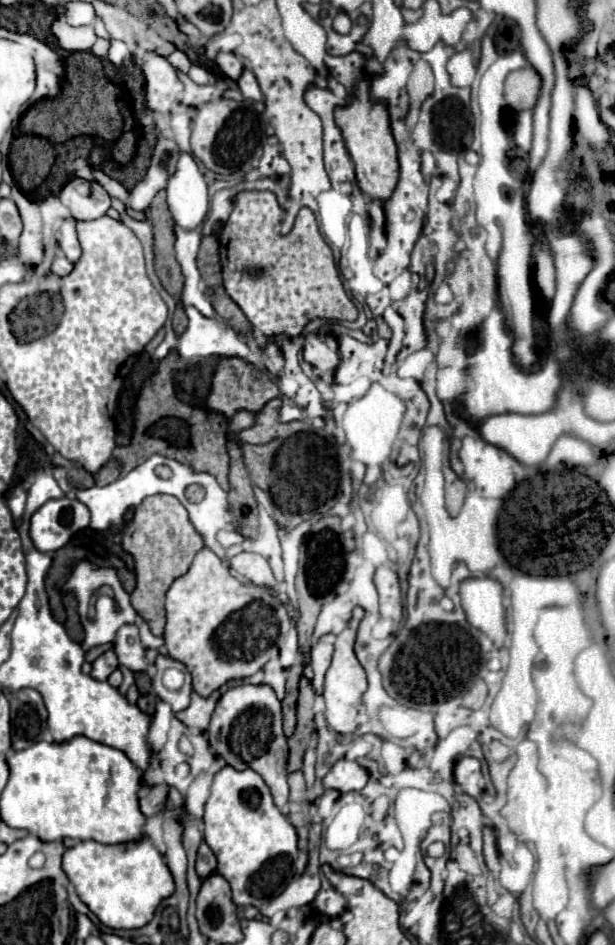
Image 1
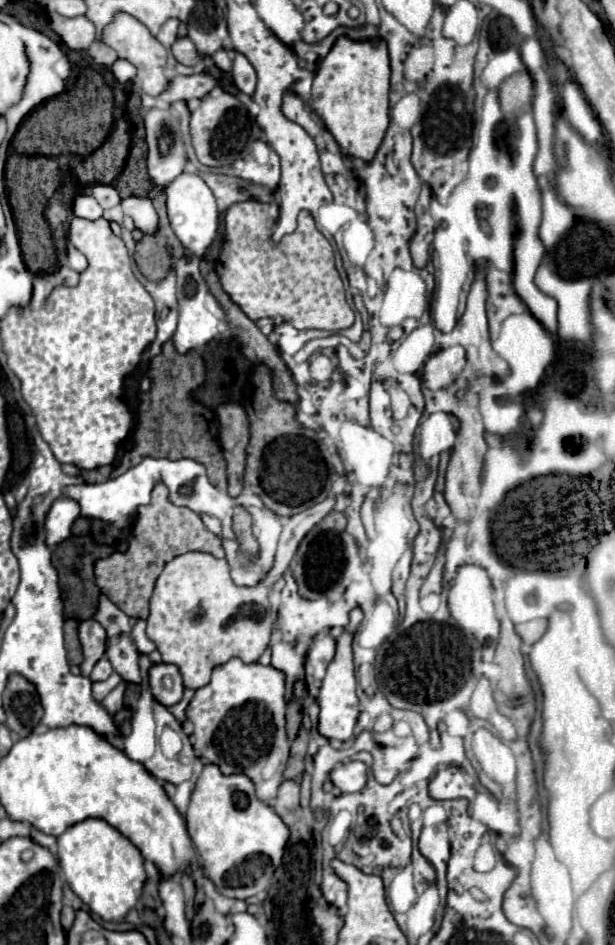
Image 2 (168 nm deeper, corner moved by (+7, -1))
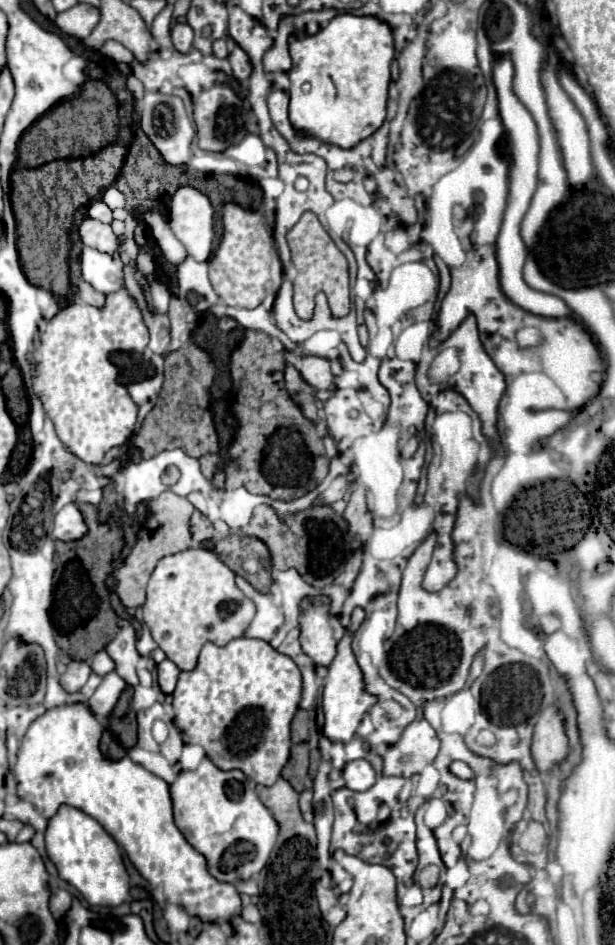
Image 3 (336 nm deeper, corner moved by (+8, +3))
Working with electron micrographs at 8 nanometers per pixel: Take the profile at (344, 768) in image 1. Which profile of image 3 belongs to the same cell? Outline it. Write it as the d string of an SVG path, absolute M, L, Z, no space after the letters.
M353 760L345 764L343 780L347 788L355 792L363 792L375 784L375 770L367 760Z

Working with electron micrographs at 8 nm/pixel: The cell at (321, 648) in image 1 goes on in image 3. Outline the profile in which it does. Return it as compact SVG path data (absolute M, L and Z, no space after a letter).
M305 596L301 600L301 648L317 664L329 666L335 658L337 640L333 638L333 628L329 626L329 596Z

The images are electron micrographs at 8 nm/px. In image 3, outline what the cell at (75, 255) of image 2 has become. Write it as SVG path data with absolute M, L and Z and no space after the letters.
M83 246L81 270L83 280L87 280L95 292L101 292L105 296L117 292L125 284L123 260L117 252L107 254L91 246Z

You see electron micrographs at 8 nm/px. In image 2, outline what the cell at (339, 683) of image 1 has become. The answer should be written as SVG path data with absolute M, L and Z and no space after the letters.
M344 630L342 636L336 640L336 654L332 662L328 664L328 672L322 680L318 704L320 704L320 716L318 716L318 732L326 738L334 740L350 740L354 734L356 718L358 718L358 696L356 696L356 678L354 678L354 664L352 664L352 632Z

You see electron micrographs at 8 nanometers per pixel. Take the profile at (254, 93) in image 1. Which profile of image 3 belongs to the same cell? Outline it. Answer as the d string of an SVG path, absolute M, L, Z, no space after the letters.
M235 46L231 50L231 54L227 56L227 60L229 60L231 70L233 70L233 74L235 74L237 80L247 80L249 78L249 74L251 74L251 62L249 62L247 54L239 46Z

